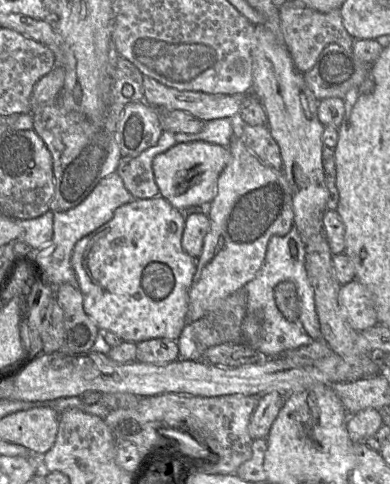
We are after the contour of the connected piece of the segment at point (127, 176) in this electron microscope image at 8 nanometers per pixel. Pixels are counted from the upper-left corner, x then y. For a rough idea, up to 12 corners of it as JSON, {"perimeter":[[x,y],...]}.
{"perimeter":[[163,130],[154,146],[121,157],[116,173],[135,199],[159,195],[152,161],[176,144]]}

